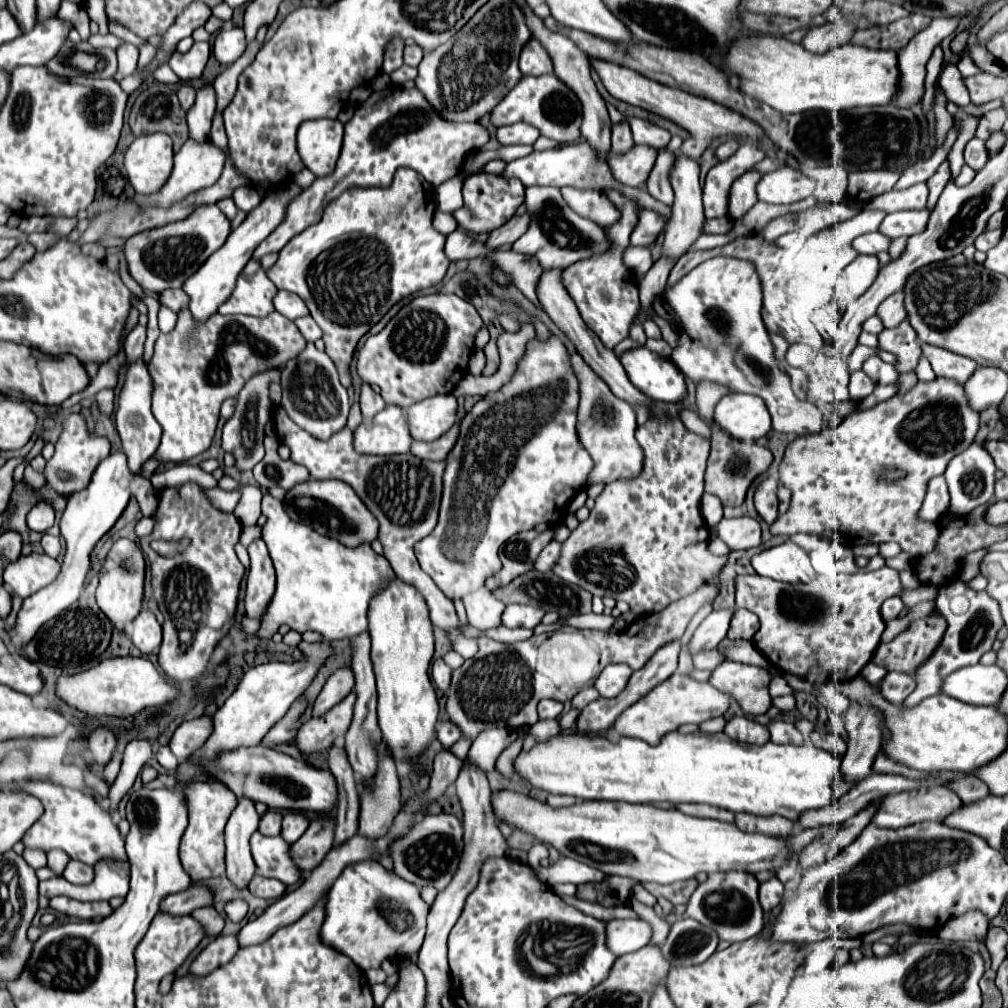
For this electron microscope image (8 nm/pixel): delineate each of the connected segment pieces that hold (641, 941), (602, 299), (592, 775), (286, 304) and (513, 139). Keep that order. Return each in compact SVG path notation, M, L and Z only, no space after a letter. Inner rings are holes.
M614 919L606 923L608 949L614 955L626 955L646 947L652 939L652 925L642 919Z
M604 189L604 195L620 211L620 219L614 225L604 227L604 233L606 233L606 237L608 237L612 247L608 251L604 251L604 253L598 253L596 257L588 257L584 261L578 261L578 263L570 265L564 271L564 285L566 285L568 293L572 295L572 299L576 301L578 311L582 315L582 319L586 321L586 325L610 349L614 349L622 339L628 337L630 325L632 325L634 317L640 313L636 277L624 265L624 251L630 247L630 233L636 227L636 221L640 217L640 209L642 207L634 199L630 199L624 193L620 193L618 189ZM612 337L616 337L616 339L612 339Z
M672 731L662 737L660 745L652 747L642 739L620 737L610 741L608 737L588 735L556 735L546 743L534 745L528 753L520 753L514 761L514 771L530 785L560 795L574 795L578 799L606 799L626 803L708 803L730 809L734 813L746 811L754 815L782 815L790 821L798 819L802 811L822 809L832 805L838 797L856 787L840 773L840 757L824 749L814 747L810 741L804 745L776 745L772 741L764 745L750 745L730 739L726 733L692 733L682 735Z
M278 291L274 297L274 307L278 313L282 313L284 317L292 321L308 315L308 307L304 305L304 301L296 293L290 293L290 291Z
M516 123L500 127L496 139L500 145L532 145L540 137L538 129L528 123Z

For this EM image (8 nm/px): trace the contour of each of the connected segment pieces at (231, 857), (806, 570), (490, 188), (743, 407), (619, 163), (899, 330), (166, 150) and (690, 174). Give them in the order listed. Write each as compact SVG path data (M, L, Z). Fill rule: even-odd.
M240 797L232 817L226 825L226 877L238 885L246 887L254 877L254 861L250 855L250 835L258 829L260 815L254 809L254 801Z
M790 539L756 553L750 563L758 575L784 583L808 583L814 579L808 553Z
M472 175L464 181L462 187L464 193L464 207L454 211L454 219L458 221L458 225L474 235L480 233L490 233L494 229L498 229L500 225L504 225L516 211L518 207L524 203L524 185L516 179L506 181L500 175Z
M742 393L724 395L714 407L712 421L740 441L756 441L772 429L764 401L756 395Z
M634 145L626 153L612 153L608 157L610 171L616 181L630 185L630 187L640 187L646 183L648 173L652 171L656 159L656 149L646 147L646 145Z
M902 321L898 327L884 329L878 335L878 343L880 343L878 345L880 349L890 351L898 357L898 363L896 363L898 373L916 369L922 351L920 351L920 341L916 337L916 331L908 321Z
M166 133L136 137L124 155L124 167L136 193L156 193L172 171L172 139Z
M676 153L674 163L670 169L670 185L676 193L674 205L672 205L672 219L666 225L666 239L664 239L664 257L680 257L682 253L688 251L688 247L696 241L698 235L702 235L702 223L704 223L704 213L702 213L702 189L700 189L700 167L694 159Z

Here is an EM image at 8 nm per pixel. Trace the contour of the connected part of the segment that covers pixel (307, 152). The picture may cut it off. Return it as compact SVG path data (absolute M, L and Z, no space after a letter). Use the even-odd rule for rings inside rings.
M338 119L304 121L298 129L298 153L316 175L332 173L342 147L342 123Z

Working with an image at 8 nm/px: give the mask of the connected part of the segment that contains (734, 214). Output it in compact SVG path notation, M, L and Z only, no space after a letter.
M748 171L732 183L732 189L728 195L728 217L732 221L740 219L758 201L754 187L756 187L760 177L762 175L756 171Z

